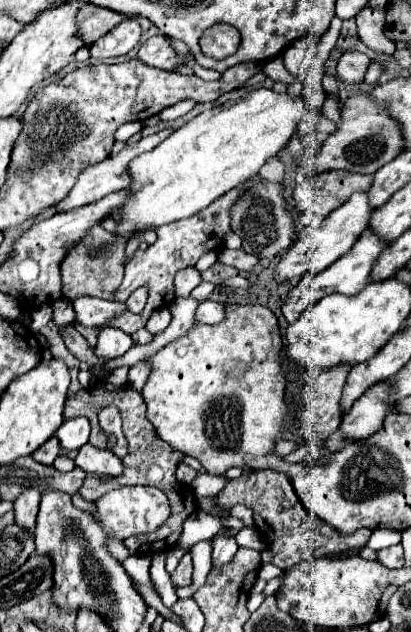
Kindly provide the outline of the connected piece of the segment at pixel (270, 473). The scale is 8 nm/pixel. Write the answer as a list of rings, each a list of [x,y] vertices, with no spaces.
[[[276,470],[244,472],[240,478],[230,480],[224,486],[224,490],[218,494],[218,504],[226,510],[236,504],[246,504],[252,508],[254,524],[270,548],[272,554],[270,562],[282,570],[292,568],[302,560],[308,560],[308,556],[318,558],[328,554],[348,554],[348,552],[358,554],[366,546],[372,534],[370,530],[360,529],[352,536],[342,536],[336,530],[332,530],[328,524],[312,518],[310,514],[306,514],[306,508],[296,498],[290,478]]]

